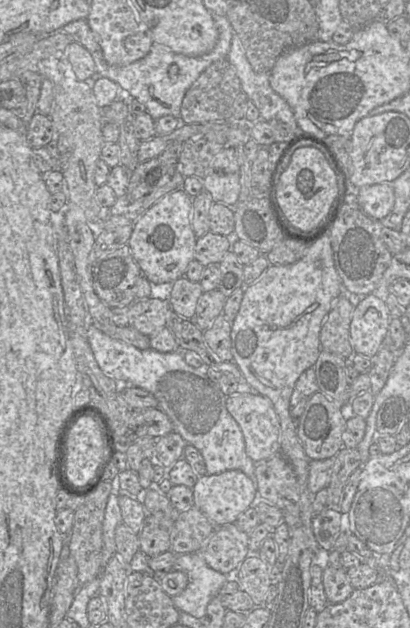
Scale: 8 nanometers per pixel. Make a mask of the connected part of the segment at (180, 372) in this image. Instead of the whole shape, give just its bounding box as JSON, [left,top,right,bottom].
[87,324,256,483]

